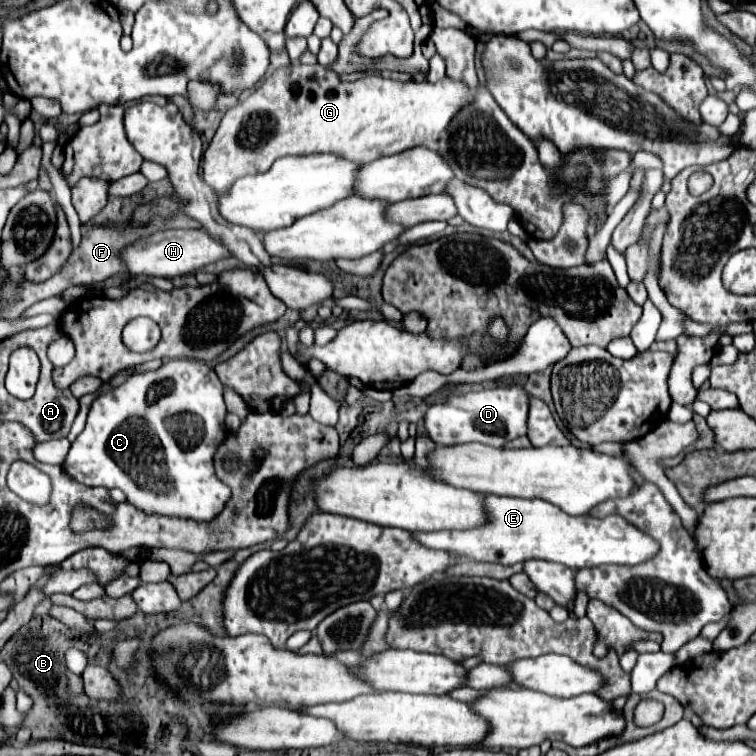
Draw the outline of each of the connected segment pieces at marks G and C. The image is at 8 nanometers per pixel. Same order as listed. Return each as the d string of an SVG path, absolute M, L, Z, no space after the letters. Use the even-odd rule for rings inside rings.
M292 64L288 68L276 70L262 86L250 94L244 102L230 108L220 128L216 130L210 146L204 152L202 160L202 180L220 196L232 188L238 178L268 172L274 160L282 156L302 156L314 152L336 152L348 160L368 164L382 156L392 156L414 146L422 146L426 140L436 142L448 130L452 116L466 108L476 96L476 90L462 80L444 76L436 82L398 82L382 76L366 76L356 82L340 82L338 74L326 70L322 64L304 66Z
M170 360L154 372L134 374L112 392L102 394L94 400L88 412L86 428L72 442L62 468L80 484L120 488L126 494L126 500L146 514L152 512L208 522L222 512L224 504L230 498L230 488L216 478L212 466L216 446L228 434L224 426L226 406L222 392L222 384L214 370L196 360ZM162 386L172 388L166 392Z

